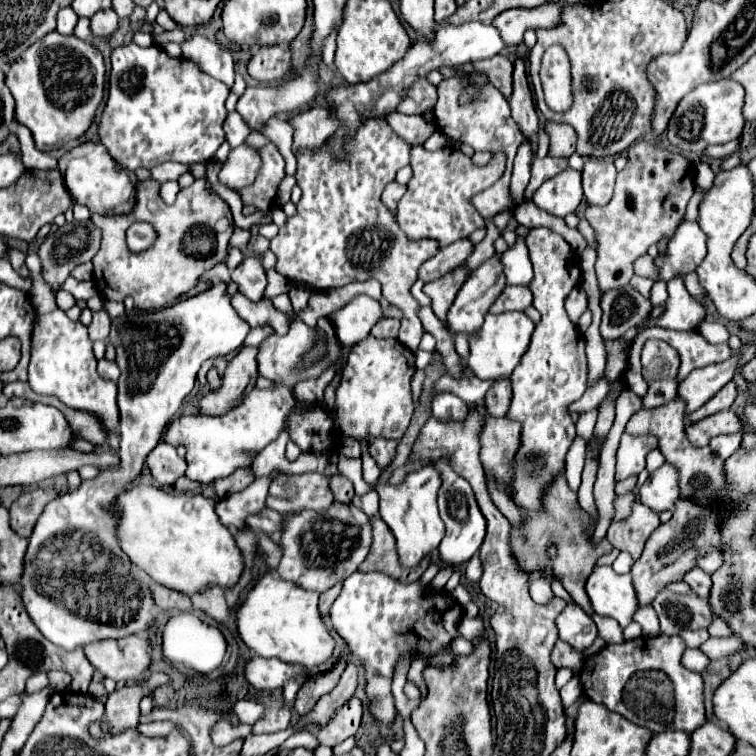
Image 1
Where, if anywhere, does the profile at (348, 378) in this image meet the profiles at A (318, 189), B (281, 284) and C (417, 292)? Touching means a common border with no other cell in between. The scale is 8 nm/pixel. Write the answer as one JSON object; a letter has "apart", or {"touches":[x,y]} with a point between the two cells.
{"A":{"touches":[406,345]},"B":"apart","C":"apart"}

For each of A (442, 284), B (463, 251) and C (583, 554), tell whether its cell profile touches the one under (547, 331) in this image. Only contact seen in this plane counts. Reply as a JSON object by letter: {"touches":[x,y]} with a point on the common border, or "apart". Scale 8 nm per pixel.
{"A":"apart","B":"apart","C":{"touches":[542,498]}}

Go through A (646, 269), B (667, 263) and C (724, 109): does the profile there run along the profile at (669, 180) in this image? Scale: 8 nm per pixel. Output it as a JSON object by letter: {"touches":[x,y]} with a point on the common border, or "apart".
{"A":{"touches":[636,259]},"B":{"touches":[675,231]},"C":{"touches":[680,151]}}

